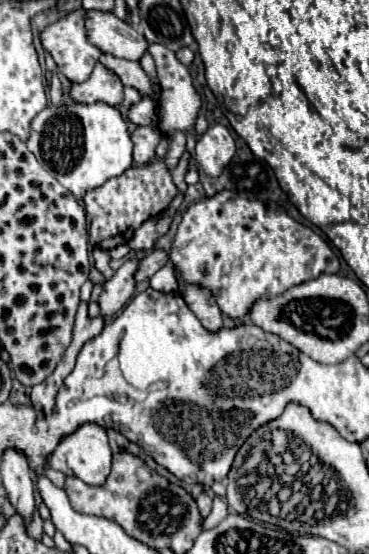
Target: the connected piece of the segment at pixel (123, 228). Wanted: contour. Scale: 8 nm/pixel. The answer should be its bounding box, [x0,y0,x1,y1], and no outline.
[84,159,178,249]

